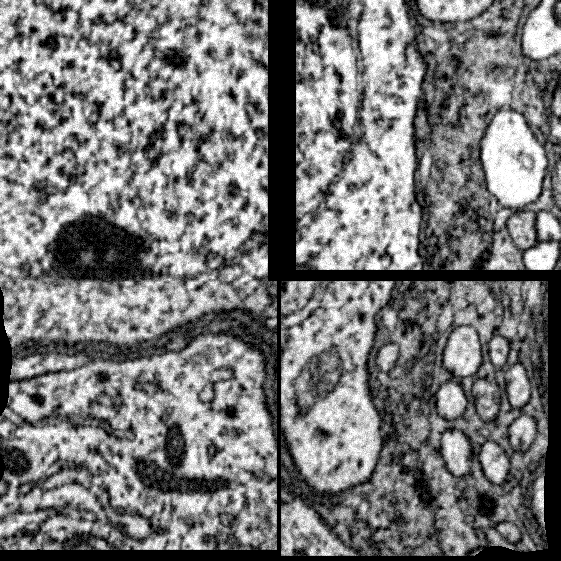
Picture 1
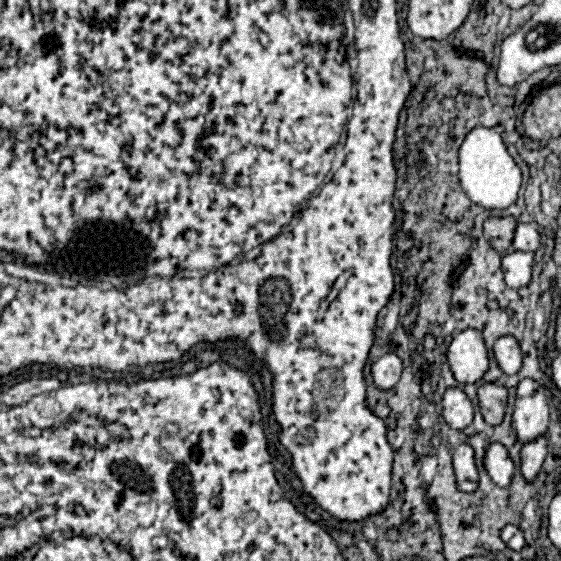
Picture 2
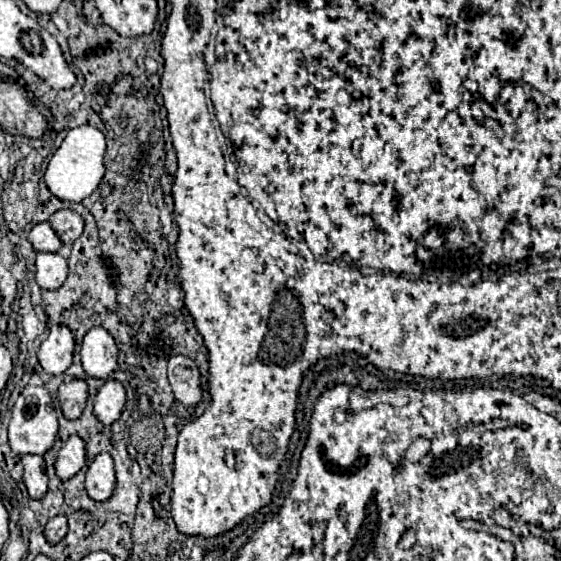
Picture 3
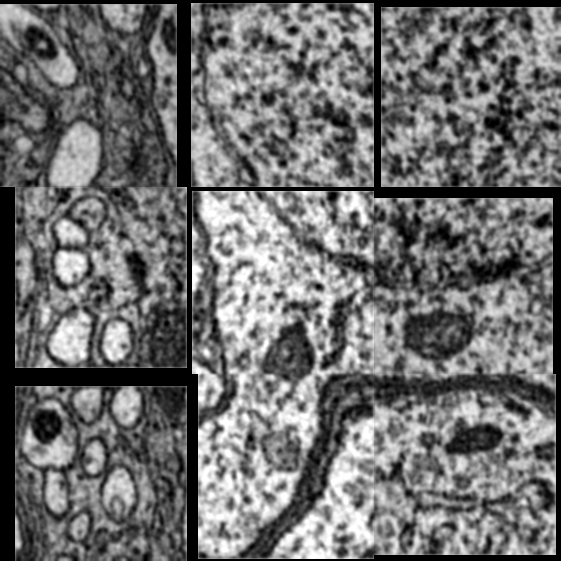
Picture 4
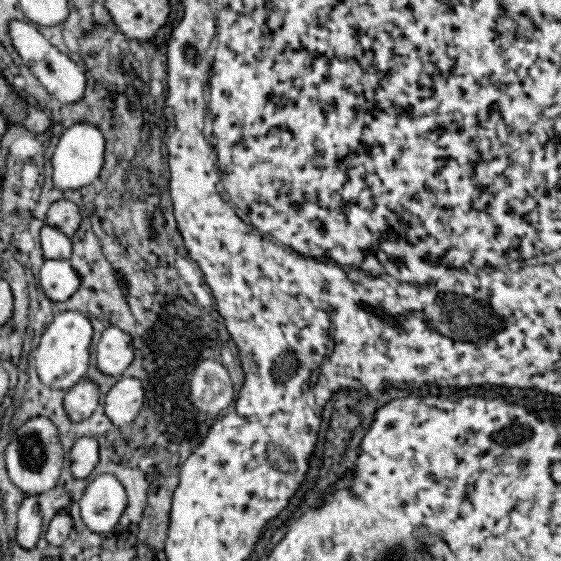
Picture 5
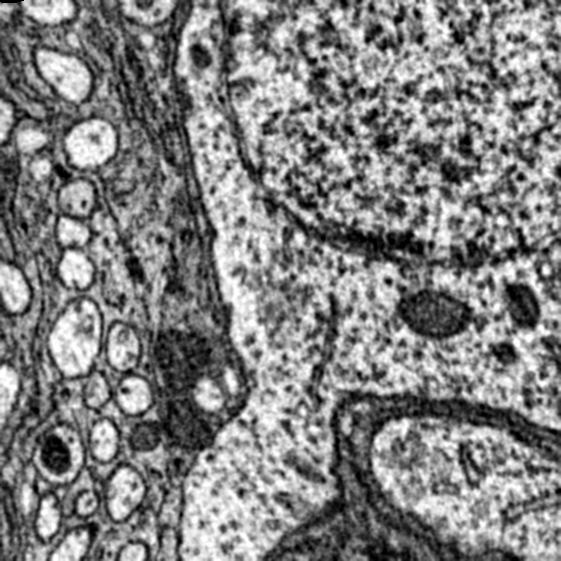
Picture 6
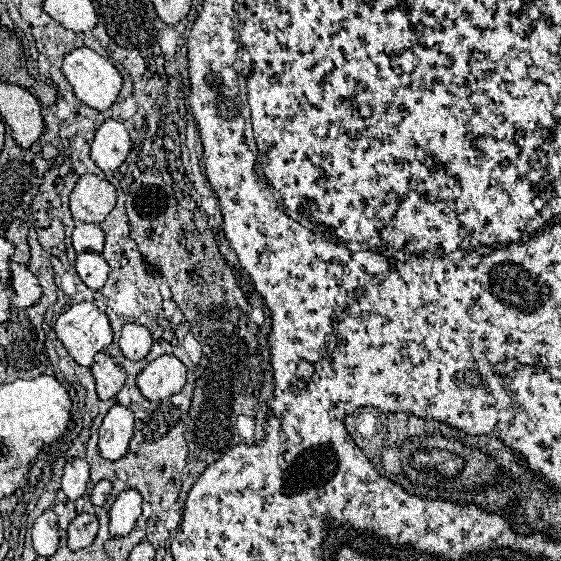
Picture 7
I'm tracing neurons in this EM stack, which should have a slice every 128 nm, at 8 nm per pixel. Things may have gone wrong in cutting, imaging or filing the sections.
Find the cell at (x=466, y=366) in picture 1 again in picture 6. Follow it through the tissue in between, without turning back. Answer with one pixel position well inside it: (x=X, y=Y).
(x=124, y=347)

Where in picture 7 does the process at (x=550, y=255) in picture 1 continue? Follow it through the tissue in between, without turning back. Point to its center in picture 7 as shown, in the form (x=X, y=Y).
(x=93, y=271)

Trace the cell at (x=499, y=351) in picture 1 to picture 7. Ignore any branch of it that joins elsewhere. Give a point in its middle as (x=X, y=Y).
(x=84, y=328)

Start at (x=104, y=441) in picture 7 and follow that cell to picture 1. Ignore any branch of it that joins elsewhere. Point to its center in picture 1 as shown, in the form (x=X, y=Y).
(x=495, y=467)

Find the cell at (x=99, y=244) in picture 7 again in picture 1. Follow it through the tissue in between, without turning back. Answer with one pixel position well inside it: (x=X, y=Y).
(x=547, y=228)

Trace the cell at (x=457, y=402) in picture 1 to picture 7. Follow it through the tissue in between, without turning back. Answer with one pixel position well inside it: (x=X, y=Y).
(x=165, y=377)

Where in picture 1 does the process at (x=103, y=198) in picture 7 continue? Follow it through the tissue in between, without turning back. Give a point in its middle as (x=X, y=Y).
(x=521, y=225)

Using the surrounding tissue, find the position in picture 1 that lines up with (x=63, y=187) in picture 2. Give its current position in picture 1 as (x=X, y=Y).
(x=60, y=190)

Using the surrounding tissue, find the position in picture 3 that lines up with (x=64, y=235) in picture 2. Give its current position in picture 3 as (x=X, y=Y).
(x=496, y=235)

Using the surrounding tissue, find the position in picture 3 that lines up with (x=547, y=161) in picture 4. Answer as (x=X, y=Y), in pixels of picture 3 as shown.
(x=540, y=156)

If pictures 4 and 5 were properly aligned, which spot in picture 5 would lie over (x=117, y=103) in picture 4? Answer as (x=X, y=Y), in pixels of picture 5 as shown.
(x=118, y=109)

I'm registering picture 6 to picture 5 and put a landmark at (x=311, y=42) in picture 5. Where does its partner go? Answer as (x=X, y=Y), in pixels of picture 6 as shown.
(x=331, y=35)

